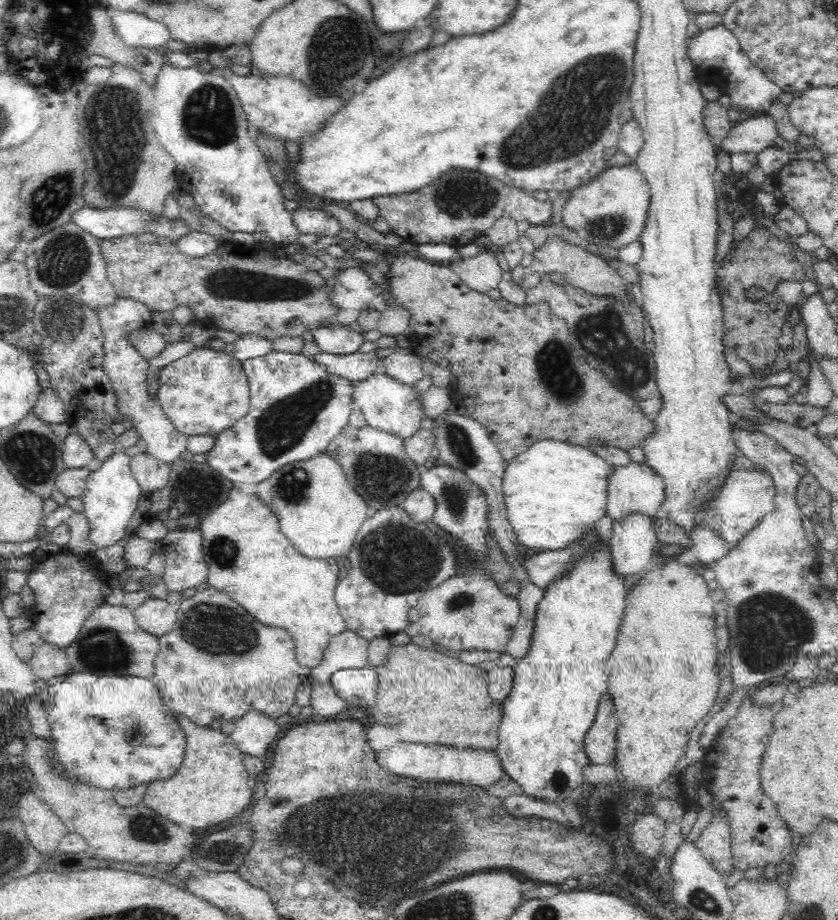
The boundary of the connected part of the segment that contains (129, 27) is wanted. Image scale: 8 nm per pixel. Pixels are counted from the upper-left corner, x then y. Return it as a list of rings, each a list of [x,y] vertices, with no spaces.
[[[112,12],[112,22],[115,34],[125,46],[156,49],[158,46],[166,46],[171,39],[170,31],[164,23],[139,12]]]

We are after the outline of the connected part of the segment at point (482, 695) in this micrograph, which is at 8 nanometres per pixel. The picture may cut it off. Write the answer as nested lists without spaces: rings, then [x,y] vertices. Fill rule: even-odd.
[[[408,643],[393,646],[388,662],[374,669],[378,673],[378,694],[370,707],[372,721],[396,728],[400,741],[444,744],[457,750],[496,750],[502,703],[490,698],[487,673],[480,666],[449,657],[436,647]]]

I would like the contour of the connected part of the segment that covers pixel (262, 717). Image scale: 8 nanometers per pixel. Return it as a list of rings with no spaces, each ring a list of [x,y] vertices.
[[[252,710],[235,722],[236,727],[229,734],[243,755],[261,758],[266,754],[270,744],[276,740],[276,734],[282,728],[276,720],[266,714]]]

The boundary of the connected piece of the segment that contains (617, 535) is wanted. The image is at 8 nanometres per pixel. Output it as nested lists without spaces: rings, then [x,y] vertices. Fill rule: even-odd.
[[[632,513],[620,522],[613,522],[609,550],[614,573],[622,579],[642,572],[658,555],[656,548],[653,523],[646,515]]]

